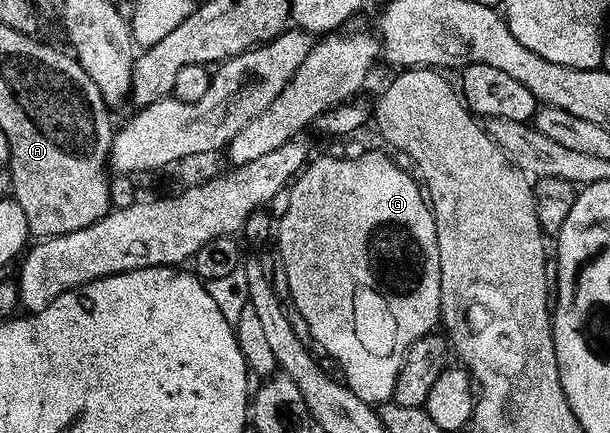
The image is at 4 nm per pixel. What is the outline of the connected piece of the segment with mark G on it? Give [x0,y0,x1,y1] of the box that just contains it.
[276,153,442,407]

